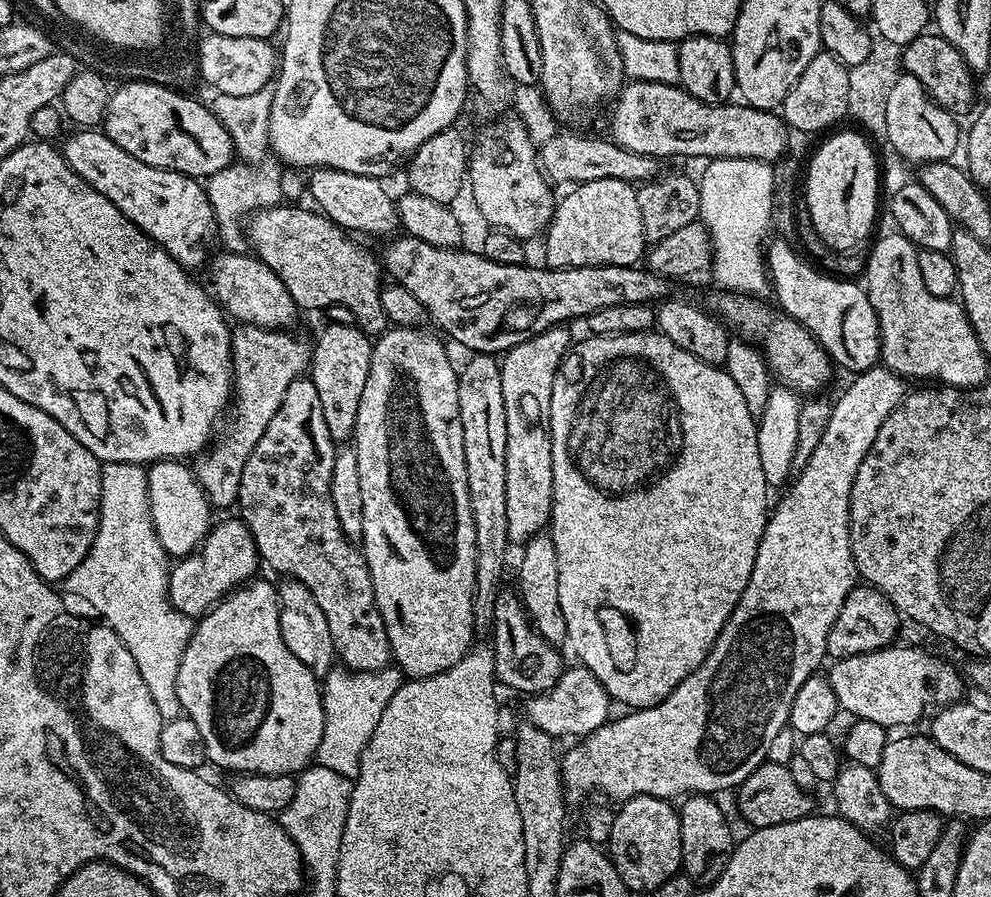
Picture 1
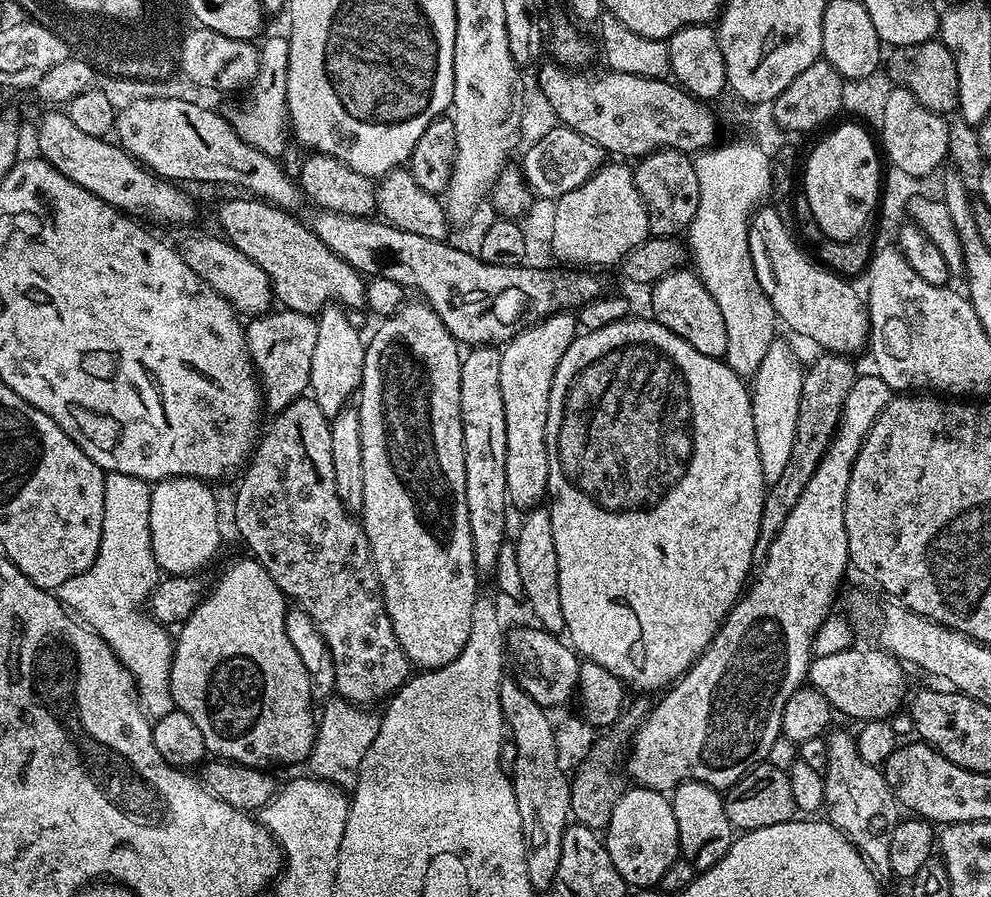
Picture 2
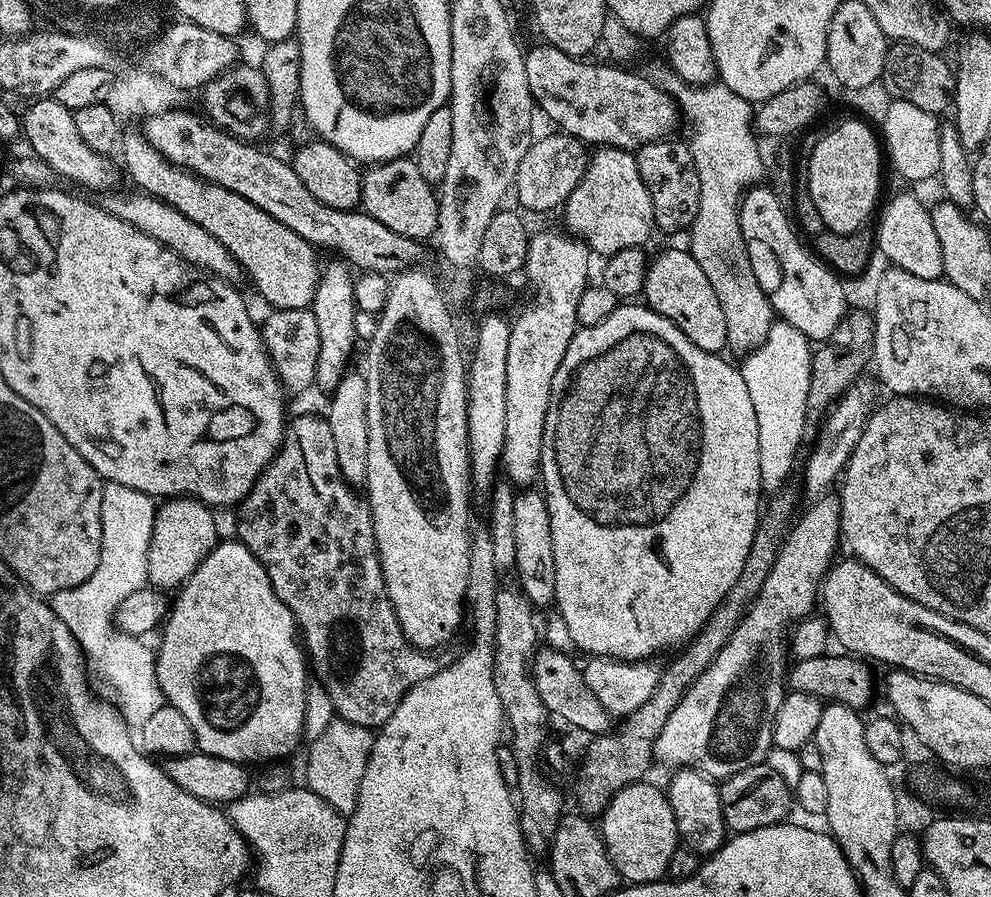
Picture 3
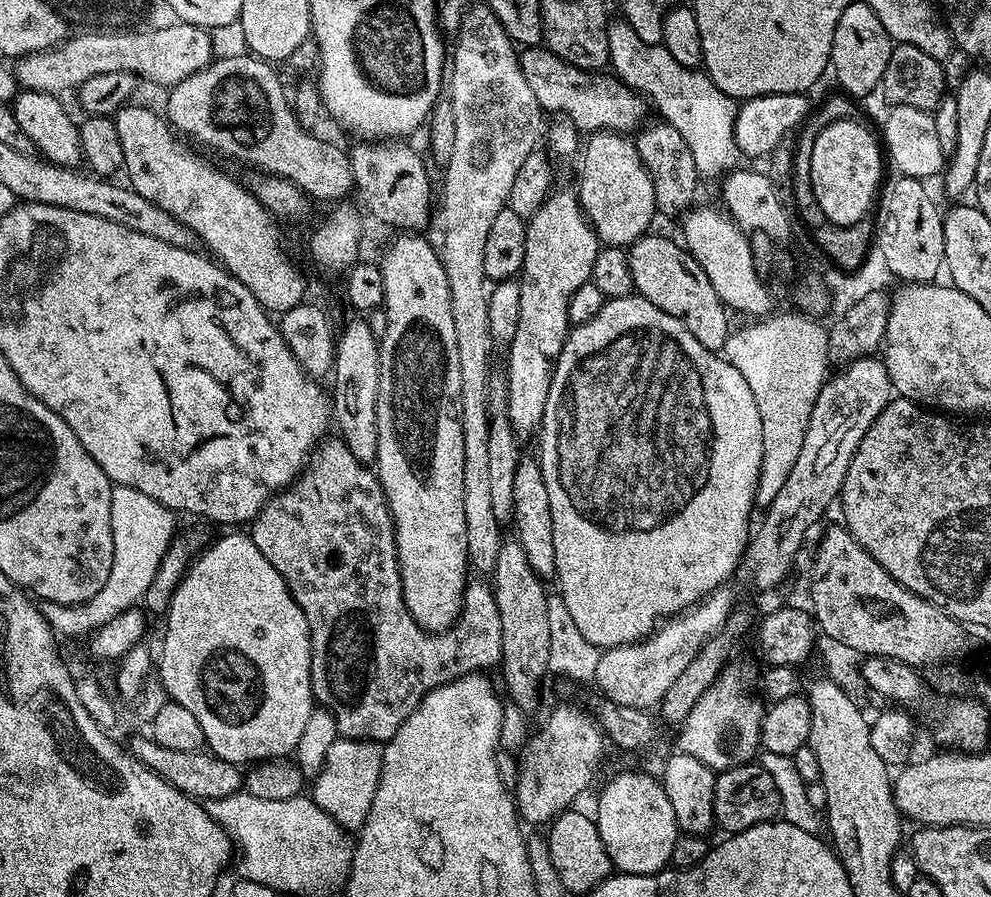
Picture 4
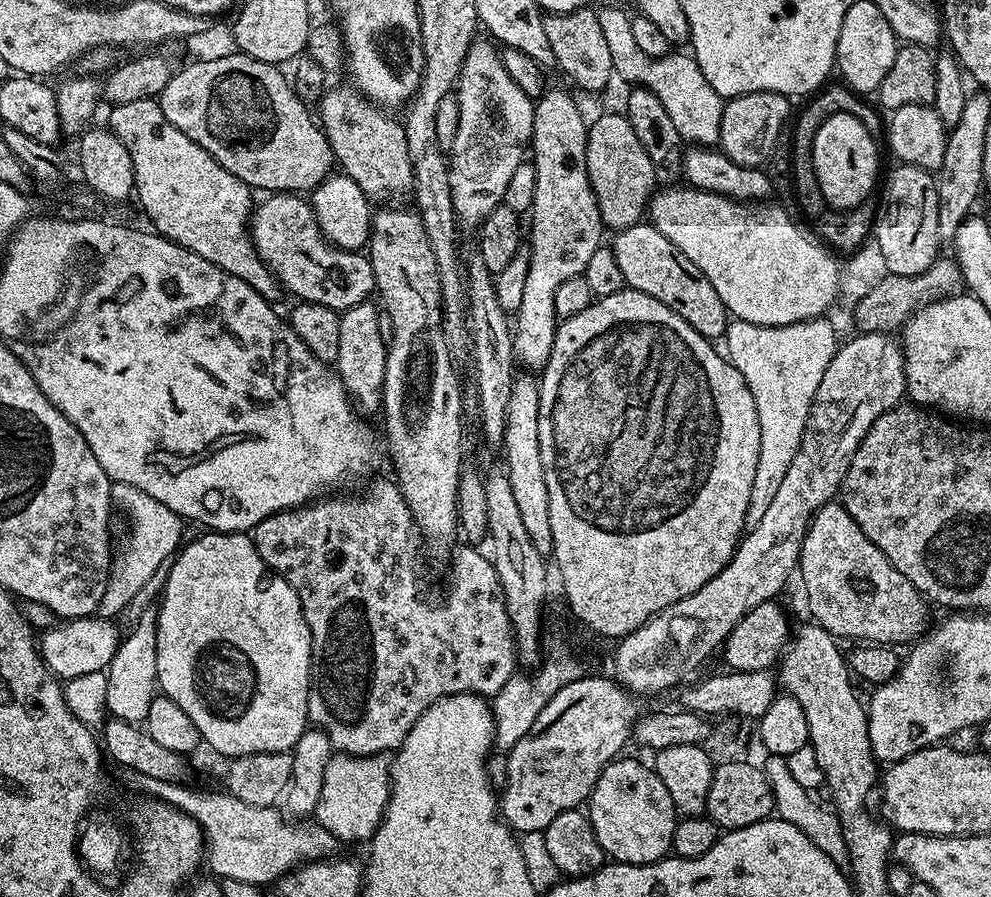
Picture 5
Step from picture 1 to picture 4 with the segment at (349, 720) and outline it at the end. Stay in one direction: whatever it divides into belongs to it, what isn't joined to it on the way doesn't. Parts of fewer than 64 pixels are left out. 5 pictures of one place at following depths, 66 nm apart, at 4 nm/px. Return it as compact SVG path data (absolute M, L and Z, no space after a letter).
M337 738L334 746L330 746L330 750L326 753L326 762L322 770L314 778L313 784L316 785L313 786L312 792L310 791L310 798L345 830L360 829L366 822L366 814L370 814L370 806L378 790L383 757L379 743Z

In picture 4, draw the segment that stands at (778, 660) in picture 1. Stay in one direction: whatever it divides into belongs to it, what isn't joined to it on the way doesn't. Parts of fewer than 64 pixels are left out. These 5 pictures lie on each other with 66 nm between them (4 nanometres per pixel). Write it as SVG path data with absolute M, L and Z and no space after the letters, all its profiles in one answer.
M736 662L729 663L706 690L706 694L702 694L698 702L694 702L694 706L688 711L688 717L679 725L679 751L693 756L697 765L704 767L705 764L708 768L716 768L715 770L749 763L762 748L766 711L765 705L760 705L761 697L752 696L751 688L747 674Z

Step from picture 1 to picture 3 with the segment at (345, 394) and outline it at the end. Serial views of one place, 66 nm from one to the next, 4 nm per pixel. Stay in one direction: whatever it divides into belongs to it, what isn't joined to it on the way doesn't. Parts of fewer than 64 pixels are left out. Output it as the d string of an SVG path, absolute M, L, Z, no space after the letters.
M334 258L329 264L323 265L320 281L316 284L316 293L310 305L314 319L318 321L318 370L316 371L315 387L325 388L331 394L338 382L342 382L345 372L349 371L352 351L358 345L358 337L354 330L354 314L356 306L356 285L354 272L343 259Z

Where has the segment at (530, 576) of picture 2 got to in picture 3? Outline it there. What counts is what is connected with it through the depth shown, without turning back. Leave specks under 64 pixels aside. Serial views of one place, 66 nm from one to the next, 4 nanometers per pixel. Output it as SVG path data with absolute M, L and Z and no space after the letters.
M520 490L515 493L514 500L514 527L515 527L515 569L518 586L527 593L537 609L555 605L556 587L554 586L554 546L550 538L550 514L548 500L543 491Z

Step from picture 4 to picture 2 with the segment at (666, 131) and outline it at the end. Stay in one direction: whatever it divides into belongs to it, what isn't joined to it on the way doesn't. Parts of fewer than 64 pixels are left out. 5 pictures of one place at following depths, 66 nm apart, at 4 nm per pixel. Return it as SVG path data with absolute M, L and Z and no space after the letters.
M657 148L635 161L632 177L646 206L651 235L676 238L690 227L698 210L698 174L689 153L673 148Z

